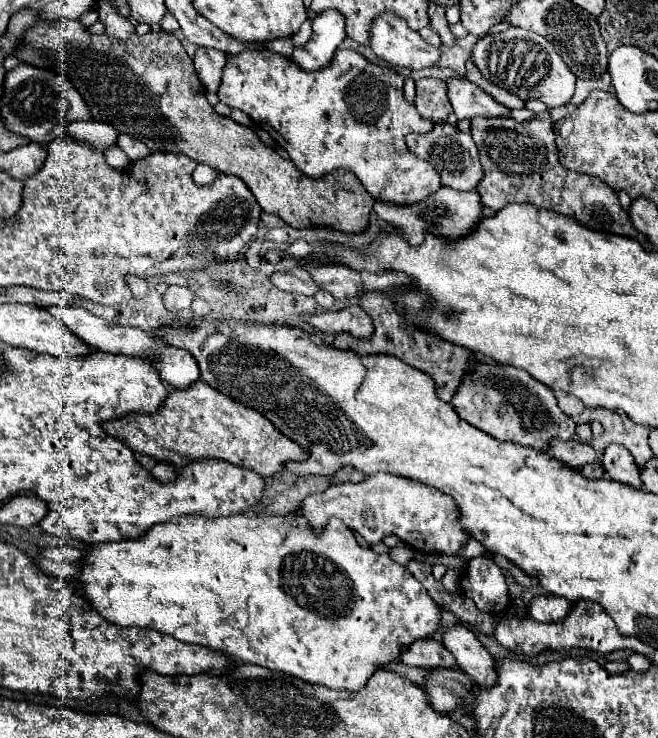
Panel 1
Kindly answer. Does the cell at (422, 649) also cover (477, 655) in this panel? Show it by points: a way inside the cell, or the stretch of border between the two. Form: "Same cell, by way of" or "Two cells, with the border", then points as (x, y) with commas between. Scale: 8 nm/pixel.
Two cells, with the border (442, 643), (456, 658), (456, 664)

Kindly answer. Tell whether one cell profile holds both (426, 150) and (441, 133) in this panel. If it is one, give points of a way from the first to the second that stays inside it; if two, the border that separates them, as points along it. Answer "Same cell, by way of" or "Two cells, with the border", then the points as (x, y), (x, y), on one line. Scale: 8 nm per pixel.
Same cell, by way of (429, 139)

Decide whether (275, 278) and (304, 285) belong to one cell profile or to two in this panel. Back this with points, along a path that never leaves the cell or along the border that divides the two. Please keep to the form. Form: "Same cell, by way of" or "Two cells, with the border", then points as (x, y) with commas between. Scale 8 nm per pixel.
Same cell, by way of (290, 279)

